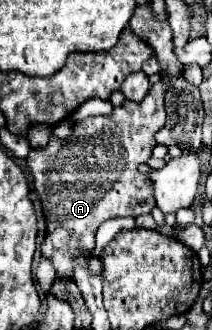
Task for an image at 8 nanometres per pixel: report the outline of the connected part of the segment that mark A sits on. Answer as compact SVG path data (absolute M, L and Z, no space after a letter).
M155 84L143 102L125 100L107 116L91 116L81 122L73 122L73 134L69 138L51 136L45 148L29 152L25 160L35 178L35 192L41 198L47 218L47 236L41 244L41 254L51 260L57 278L73 280L75 260L79 256L95 256L95 232L105 220L119 216L137 218L153 210L153 192L149 192L149 184L145 184L145 176L137 170L137 166L151 158L157 144L155 134L165 126L165 118L167 112L161 96L161 84Z

